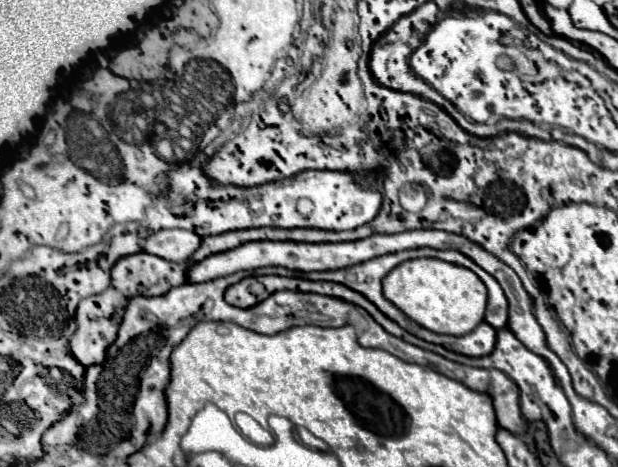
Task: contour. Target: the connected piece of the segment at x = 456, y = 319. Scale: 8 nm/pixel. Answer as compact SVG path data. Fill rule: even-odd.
M410 259L394 267L382 281L384 295L392 301L402 313L406 313L418 325L444 335L466 335L478 323L484 321L486 311L486 285L470 269L448 263L442 259Z

